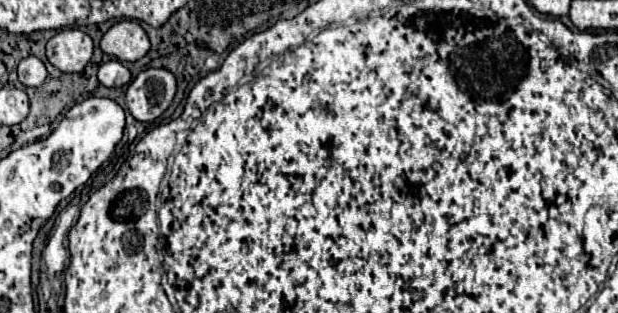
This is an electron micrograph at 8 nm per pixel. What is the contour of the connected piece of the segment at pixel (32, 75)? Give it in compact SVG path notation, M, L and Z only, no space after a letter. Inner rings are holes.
M34 55L22 59L20 65L18 65L18 79L26 87L40 87L44 83L46 75L48 75L46 73L46 65L38 57L34 57Z

